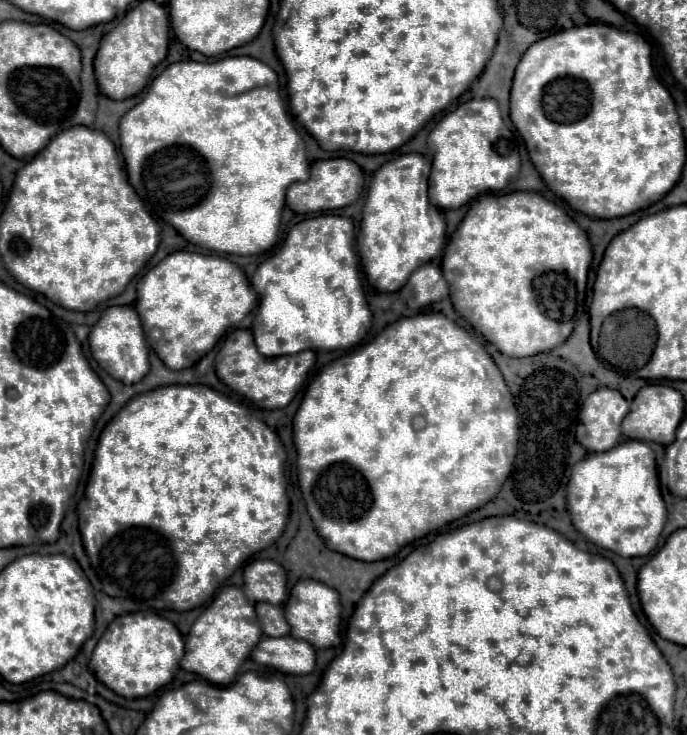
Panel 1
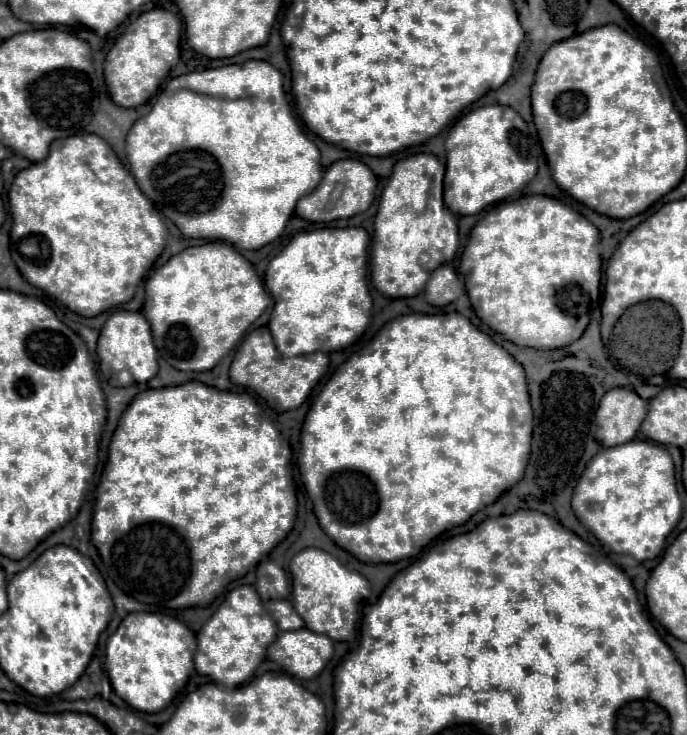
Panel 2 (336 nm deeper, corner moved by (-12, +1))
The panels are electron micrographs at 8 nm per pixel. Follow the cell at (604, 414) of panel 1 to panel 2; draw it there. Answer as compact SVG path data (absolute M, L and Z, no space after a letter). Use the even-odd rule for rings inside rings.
M614 388L604 394L595 412L596 440L602 446L618 446L636 438L648 412L644 402L630 388Z

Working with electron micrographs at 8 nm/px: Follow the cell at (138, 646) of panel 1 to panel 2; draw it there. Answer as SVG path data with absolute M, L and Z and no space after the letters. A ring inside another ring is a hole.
M128 614L106 644L104 668L112 676L114 692L134 710L160 712L186 684L194 670L196 636L180 620L166 614Z

